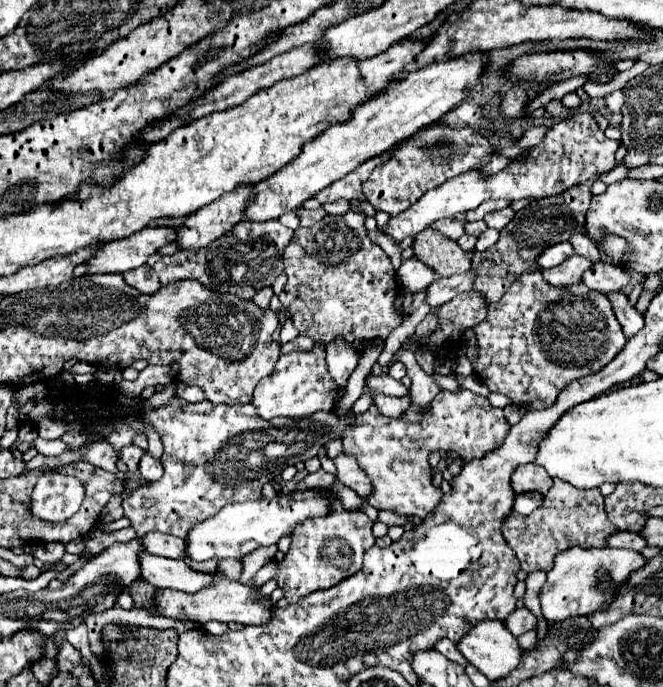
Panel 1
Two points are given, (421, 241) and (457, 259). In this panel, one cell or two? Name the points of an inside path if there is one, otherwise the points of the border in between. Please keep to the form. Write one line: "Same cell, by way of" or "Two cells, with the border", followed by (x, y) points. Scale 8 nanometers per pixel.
Same cell, by way of (431, 239), (453, 258)

